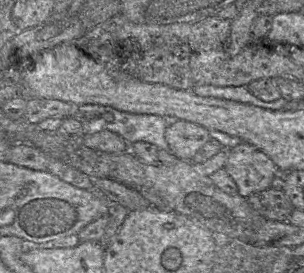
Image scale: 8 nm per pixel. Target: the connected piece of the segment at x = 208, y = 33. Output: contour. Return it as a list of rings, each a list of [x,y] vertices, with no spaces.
[[[207,17],[192,24],[189,42],[193,51],[223,47],[230,34],[230,20]]]

